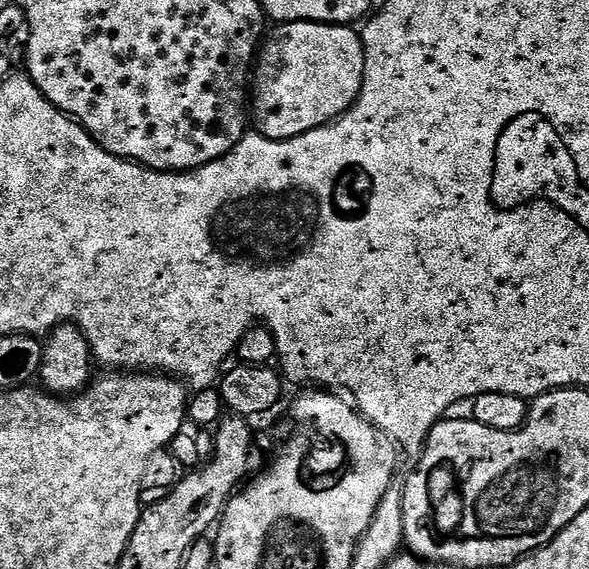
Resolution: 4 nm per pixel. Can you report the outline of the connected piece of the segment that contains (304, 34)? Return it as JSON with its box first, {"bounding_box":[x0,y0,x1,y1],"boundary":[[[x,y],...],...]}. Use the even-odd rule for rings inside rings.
{"bounding_box":[254,21,364,141],"boundary":[[[290,21],[275,26],[276,30],[263,42],[258,53],[258,60],[254,65],[254,121],[258,124],[259,132],[269,137],[272,141],[289,141],[303,133],[314,131],[318,127],[328,125],[332,121],[339,121],[340,117],[352,108],[362,91],[364,82],[364,43],[359,32],[355,28],[346,25],[323,25],[321,21]]]}

